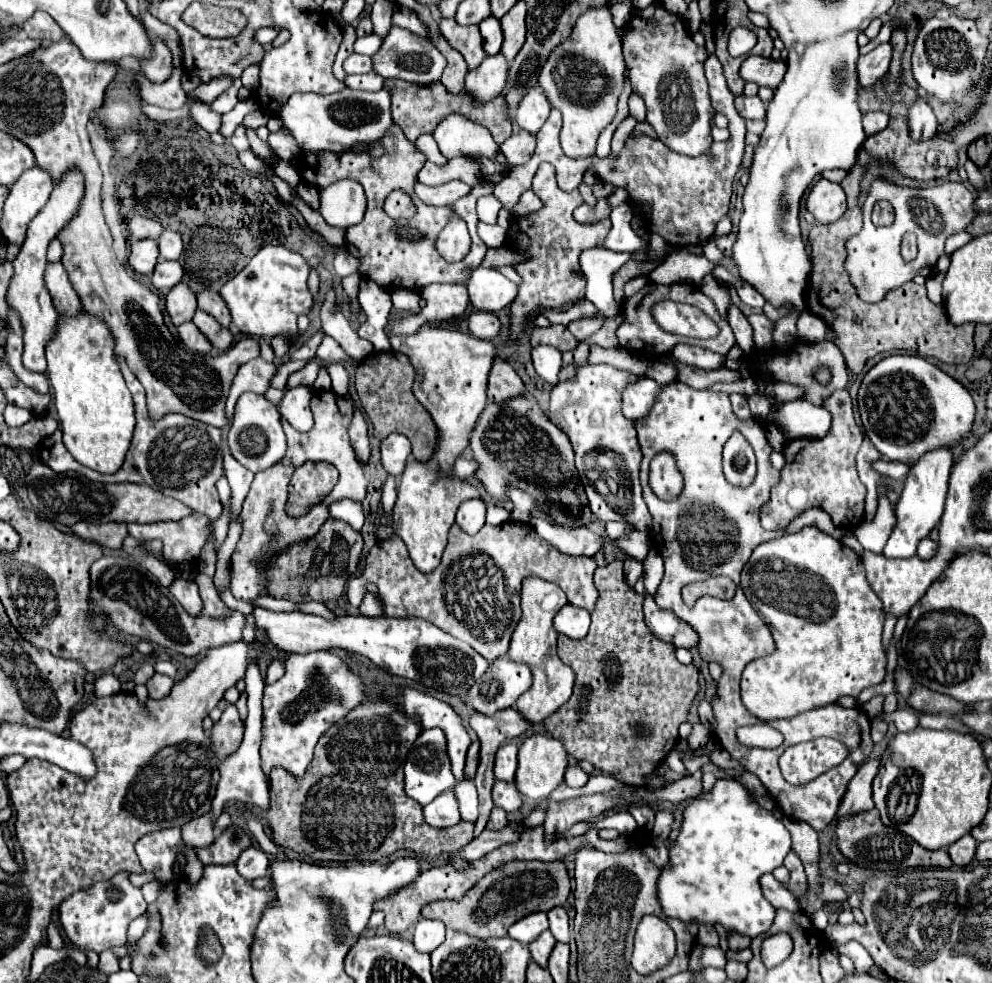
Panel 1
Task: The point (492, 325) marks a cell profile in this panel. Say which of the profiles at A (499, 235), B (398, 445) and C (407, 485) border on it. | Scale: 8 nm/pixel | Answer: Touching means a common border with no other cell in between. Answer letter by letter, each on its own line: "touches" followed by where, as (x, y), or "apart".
A: apart
B: apart
C: touches (481, 339)

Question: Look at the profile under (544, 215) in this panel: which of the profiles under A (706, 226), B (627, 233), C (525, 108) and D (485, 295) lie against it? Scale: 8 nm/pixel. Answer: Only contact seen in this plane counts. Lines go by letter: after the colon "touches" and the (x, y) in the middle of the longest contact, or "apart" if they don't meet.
A: touches (554, 176)
B: touches (608, 231)
C: apart
D: touches (516, 296)

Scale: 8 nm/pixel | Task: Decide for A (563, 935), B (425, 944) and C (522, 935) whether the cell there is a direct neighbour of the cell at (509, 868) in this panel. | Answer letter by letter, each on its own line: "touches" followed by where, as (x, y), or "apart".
A: touches (555, 906)
B: touches (437, 919)
C: touches (524, 917)

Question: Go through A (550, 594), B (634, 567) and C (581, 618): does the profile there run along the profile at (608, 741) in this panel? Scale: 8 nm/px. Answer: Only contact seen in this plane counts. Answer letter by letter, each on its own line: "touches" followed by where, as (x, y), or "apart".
A: touches (574, 681)
B: touches (625, 576)
C: touches (584, 635)

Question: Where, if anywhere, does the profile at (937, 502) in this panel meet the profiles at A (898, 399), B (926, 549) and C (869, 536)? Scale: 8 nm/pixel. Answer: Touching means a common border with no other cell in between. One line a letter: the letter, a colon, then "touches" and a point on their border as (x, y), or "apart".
A: touches (931, 450)
B: touches (918, 543)
C: touches (891, 530)

